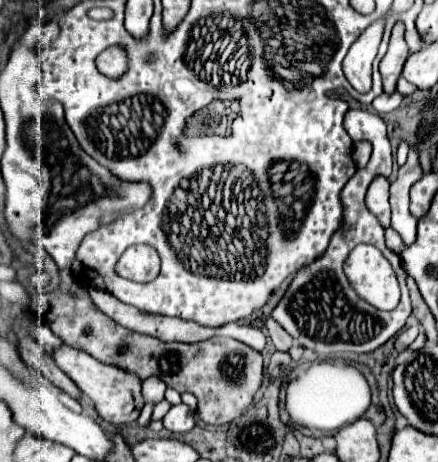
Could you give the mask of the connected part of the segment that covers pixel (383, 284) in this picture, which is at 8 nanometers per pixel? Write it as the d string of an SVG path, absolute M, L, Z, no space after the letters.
M358 246L348 255L343 267L360 300L376 310L394 310L400 302L400 288L390 262L374 246Z

